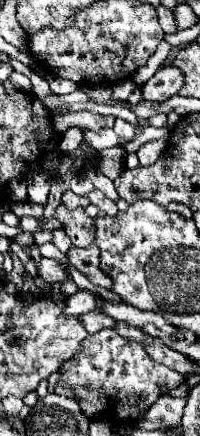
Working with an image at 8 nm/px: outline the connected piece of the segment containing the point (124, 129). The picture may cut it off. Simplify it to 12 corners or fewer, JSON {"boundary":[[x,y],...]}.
{"boundary":[[115,119],[113,131],[131,141],[135,127],[123,119]]}

